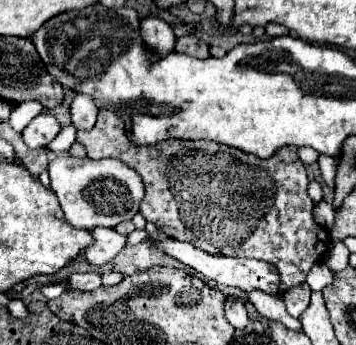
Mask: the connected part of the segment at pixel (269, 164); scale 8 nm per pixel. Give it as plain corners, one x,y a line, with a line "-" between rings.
104,109
98,111
96,127
92,127
92,131
78,131
76,141
86,147
90,159
122,159
126,165
140,173
146,187
146,195
140,203
140,213
146,221
158,225
164,237
188,241
210,255
254,257
272,263
278,267
282,291
304,283
310,267
320,261
320,257
324,257
330,247
328,231
316,225
312,217
314,203
306,193
306,167
300,163
296,151
290,147
282,147
270,159
256,159
256,155
214,141
168,139
150,147
138,147
128,139
128,131
124,131
124,119
120,119
120,115
116,115
114,111

